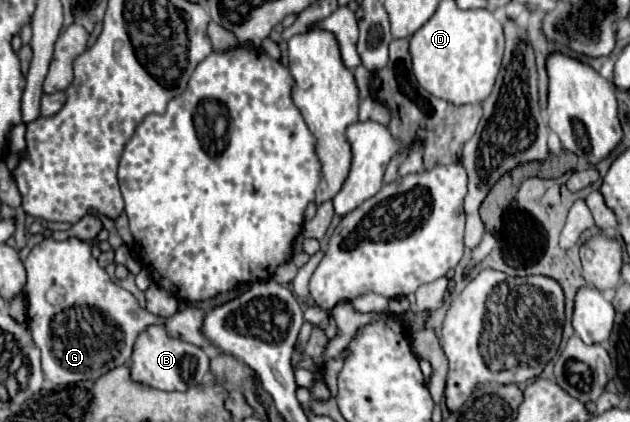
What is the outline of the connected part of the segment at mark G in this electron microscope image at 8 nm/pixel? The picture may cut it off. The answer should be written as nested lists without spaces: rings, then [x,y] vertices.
[[[46,238],[30,250],[28,258],[24,260],[24,268],[28,274],[26,324],[32,332],[36,346],[42,350],[44,378],[52,384],[76,384],[82,380],[96,380],[102,374],[106,374],[108,370],[122,366],[130,358],[138,334],[142,330],[146,330],[150,324],[166,324],[168,334],[174,338],[196,344],[200,348],[208,348],[208,346],[216,348],[204,336],[204,332],[200,332],[202,322],[204,322],[202,310],[198,310],[194,306],[186,306],[182,312],[174,314],[172,318],[158,318],[158,316],[150,314],[148,310],[140,308],[136,298],[128,290],[114,284],[110,280],[110,276],[106,274],[106,270],[98,266],[98,260],[92,256],[90,242],[76,240],[76,238],[68,238],[68,240],[58,242],[58,240]]]

